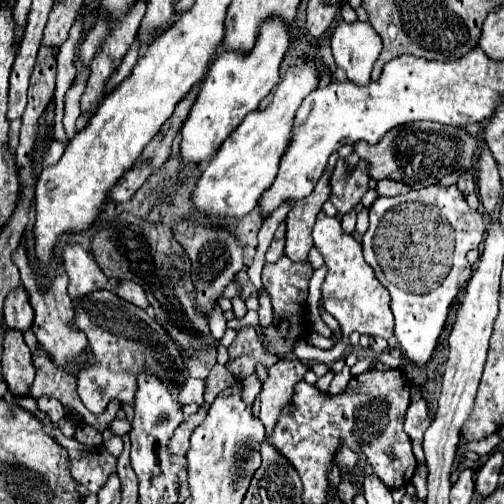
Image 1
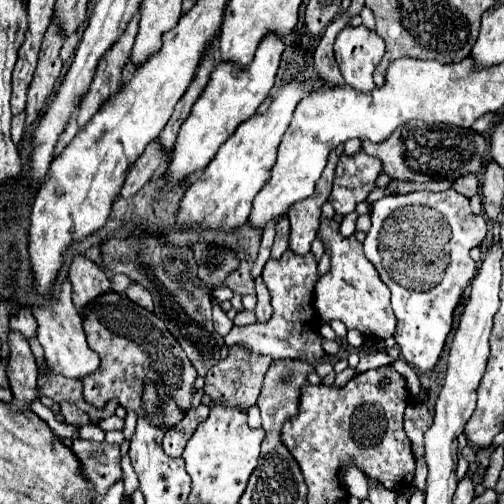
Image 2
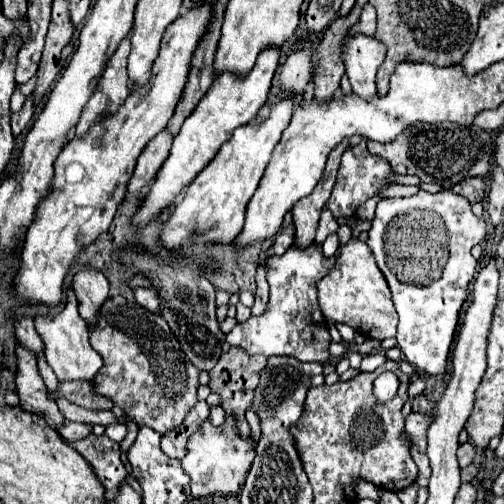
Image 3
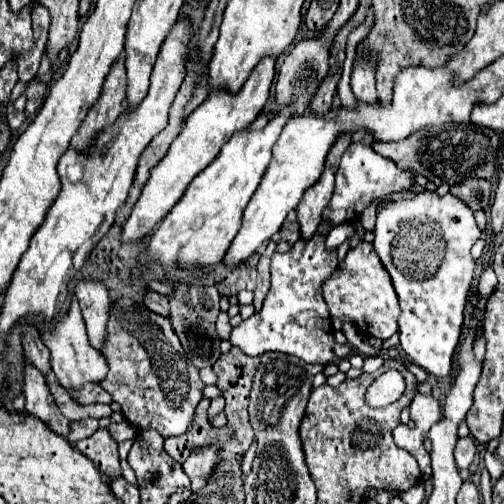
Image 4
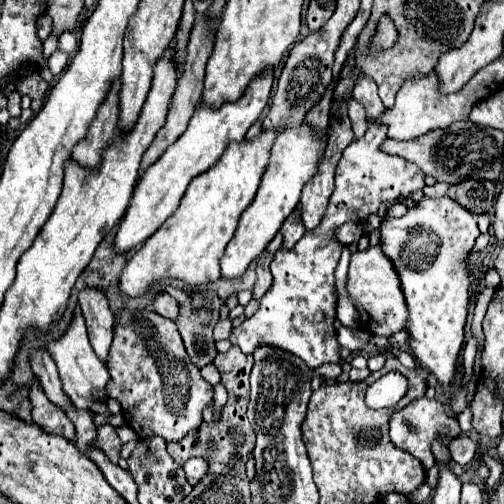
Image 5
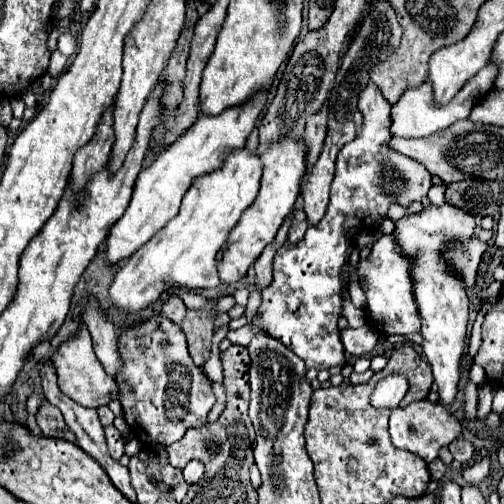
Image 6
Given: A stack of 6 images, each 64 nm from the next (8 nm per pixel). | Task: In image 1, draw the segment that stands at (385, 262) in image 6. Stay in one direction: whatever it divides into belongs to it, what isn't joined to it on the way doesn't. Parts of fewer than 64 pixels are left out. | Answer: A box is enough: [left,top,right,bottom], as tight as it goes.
[294,212,394,365]

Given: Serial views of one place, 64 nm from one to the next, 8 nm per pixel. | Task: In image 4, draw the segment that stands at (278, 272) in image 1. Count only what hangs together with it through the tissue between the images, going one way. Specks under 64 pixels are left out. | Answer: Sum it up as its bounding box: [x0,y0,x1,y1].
[230,234,338,364]

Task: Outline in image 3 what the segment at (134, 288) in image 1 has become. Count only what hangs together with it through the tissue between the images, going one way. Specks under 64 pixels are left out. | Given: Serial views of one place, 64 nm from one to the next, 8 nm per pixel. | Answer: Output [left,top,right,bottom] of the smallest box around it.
[134,288,160,314]

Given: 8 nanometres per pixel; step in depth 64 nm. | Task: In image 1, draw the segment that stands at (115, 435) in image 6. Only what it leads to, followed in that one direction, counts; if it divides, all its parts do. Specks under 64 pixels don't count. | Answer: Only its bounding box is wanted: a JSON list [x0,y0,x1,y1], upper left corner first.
[52,418,118,494]

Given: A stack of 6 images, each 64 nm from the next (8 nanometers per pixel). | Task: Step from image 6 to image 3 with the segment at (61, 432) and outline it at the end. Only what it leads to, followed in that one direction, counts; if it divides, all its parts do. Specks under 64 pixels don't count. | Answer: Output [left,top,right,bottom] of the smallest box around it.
[16,346,64,428]

